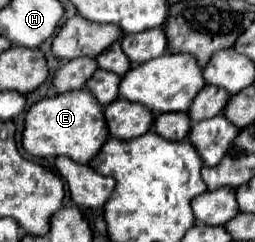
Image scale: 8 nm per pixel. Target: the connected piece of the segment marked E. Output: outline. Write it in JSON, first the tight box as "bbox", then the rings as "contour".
{"bbox":[21,88,109,164],"contour":[[[81,88],[77,92],[57,94],[55,98],[43,98],[37,104],[33,104],[25,118],[21,144],[25,152],[35,158],[69,156],[75,162],[89,164],[107,140],[109,140],[109,130],[103,108],[87,88]]]}

